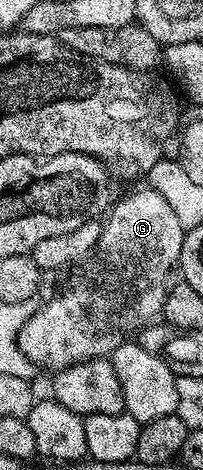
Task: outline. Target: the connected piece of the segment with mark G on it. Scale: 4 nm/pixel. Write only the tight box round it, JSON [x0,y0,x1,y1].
[19,189,187,373]

